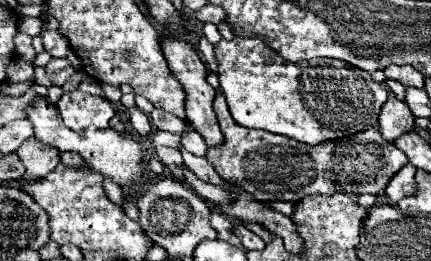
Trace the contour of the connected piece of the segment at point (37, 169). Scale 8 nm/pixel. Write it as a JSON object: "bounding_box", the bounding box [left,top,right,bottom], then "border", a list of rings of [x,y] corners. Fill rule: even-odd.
{"bounding_box":[16,138,60,178],"border":[[[28,138],[18,150],[16,150],[20,162],[26,168],[26,174],[34,176],[34,178],[44,178],[46,174],[50,174],[56,164],[60,162],[58,158],[58,150],[46,146],[44,142],[40,142],[38,138]]]}

